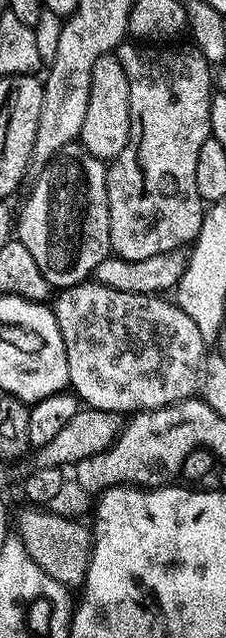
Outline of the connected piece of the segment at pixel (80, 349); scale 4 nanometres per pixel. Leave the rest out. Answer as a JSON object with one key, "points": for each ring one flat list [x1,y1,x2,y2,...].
{"points":[[97,283,70,285,57,296,53,298,52,308,68,355,69,388,79,402,115,415,133,415,191,400,199,392,208,343,200,335,196,323,192,323,173,300,165,301,167,298,162,295,116,291]]}

